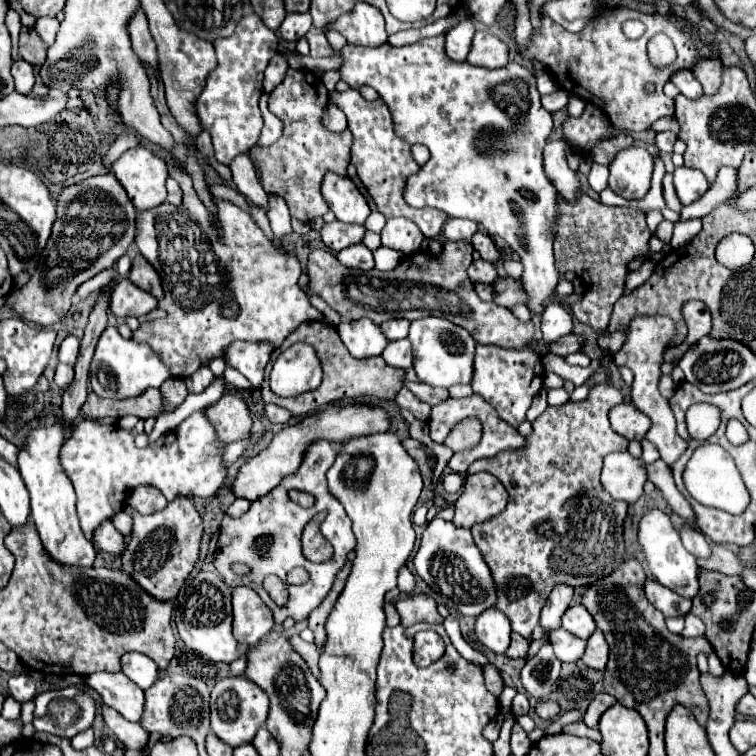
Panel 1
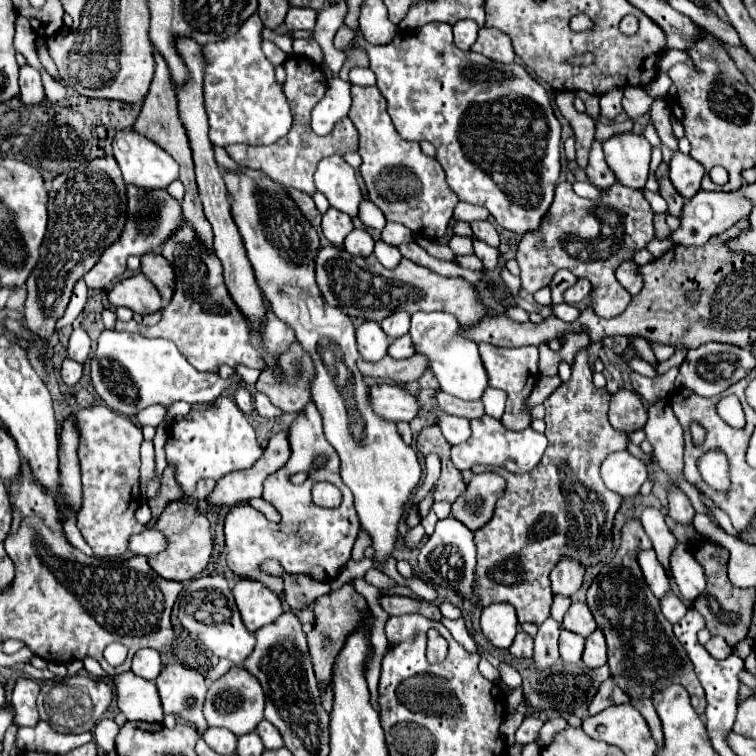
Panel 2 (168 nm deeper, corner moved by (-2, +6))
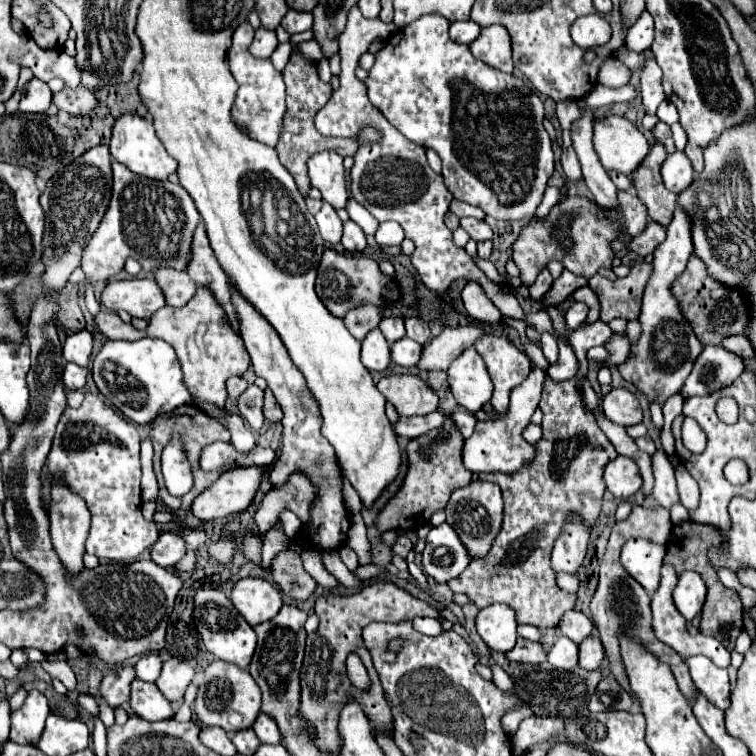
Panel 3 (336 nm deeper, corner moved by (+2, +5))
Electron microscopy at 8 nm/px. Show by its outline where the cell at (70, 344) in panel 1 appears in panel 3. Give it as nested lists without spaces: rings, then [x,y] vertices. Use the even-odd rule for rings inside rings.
[[[82,329],[78,333],[72,333],[64,341],[64,359],[70,363],[76,363],[80,367],[86,367],[92,353],[92,333]]]

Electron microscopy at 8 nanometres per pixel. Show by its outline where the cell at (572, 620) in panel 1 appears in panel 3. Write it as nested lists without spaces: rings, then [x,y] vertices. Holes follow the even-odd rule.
[[[568,611],[562,619],[560,619],[560,625],[558,625],[560,633],[570,637],[574,643],[582,643],[594,629],[592,621],[582,613],[582,611]]]

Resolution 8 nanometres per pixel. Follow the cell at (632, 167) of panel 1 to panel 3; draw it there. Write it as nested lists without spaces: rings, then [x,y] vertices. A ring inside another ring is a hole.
[[[616,115],[596,121],[592,143],[604,169],[616,169],[624,175],[630,175],[650,151],[644,133]]]

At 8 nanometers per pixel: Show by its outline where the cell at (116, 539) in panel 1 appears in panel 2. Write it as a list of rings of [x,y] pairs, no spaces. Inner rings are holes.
[[[146,528],[146,532],[140,532],[138,536],[130,536],[128,552],[132,554],[152,554],[162,552],[166,548],[166,538],[158,530]]]

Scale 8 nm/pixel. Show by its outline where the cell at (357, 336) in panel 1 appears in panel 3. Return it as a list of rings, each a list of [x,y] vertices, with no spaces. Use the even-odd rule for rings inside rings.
[[[372,329],[362,341],[362,363],[370,371],[384,371],[390,365],[390,345],[380,329]]]

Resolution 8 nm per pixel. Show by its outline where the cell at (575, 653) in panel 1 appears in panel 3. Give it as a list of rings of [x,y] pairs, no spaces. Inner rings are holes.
[[[558,637],[548,651],[548,663],[556,669],[572,669],[578,665],[578,645],[568,637]]]

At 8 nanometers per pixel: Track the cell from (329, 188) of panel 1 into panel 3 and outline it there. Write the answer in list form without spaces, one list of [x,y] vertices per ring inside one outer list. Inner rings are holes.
[[[334,151],[314,153],[308,159],[308,177],[312,187],[316,187],[324,201],[328,201],[334,209],[346,207],[348,191],[346,191],[346,177],[342,157]]]

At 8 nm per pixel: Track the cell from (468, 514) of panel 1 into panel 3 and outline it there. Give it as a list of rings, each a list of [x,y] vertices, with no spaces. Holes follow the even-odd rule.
[[[472,481],[470,485],[454,491],[450,495],[450,501],[446,505],[446,523],[458,533],[462,545],[466,545],[466,551],[472,559],[486,557],[486,551],[490,551],[490,545],[494,543],[494,537],[498,535],[502,527],[502,493],[496,483],[488,481]]]

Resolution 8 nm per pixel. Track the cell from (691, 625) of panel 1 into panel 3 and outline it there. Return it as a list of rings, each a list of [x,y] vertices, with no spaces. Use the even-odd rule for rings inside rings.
[[[690,657],[688,669],[692,675],[694,685],[698,691],[702,691],[708,701],[712,701],[720,709],[730,707],[730,683],[728,683],[728,671],[716,667],[708,657]]]

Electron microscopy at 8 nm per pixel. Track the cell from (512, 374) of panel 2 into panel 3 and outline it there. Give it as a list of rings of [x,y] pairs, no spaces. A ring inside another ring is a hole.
[[[488,333],[486,337],[480,337],[474,347],[482,355],[494,383],[494,395],[490,403],[498,413],[506,413],[510,391],[532,371],[530,359],[504,335]]]

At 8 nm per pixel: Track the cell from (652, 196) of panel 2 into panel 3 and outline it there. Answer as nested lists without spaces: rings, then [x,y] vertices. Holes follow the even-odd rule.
[[[608,171],[608,175],[612,177],[612,181],[614,181],[614,185],[616,185],[618,189],[624,189],[624,191],[628,191],[628,193],[634,193],[634,187],[632,187],[632,179],[630,179],[628,175],[622,175],[622,173],[614,173],[614,171]]]

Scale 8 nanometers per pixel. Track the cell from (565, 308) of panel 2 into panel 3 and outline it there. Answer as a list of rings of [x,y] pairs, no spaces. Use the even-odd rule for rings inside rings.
[[[572,303],[570,309],[566,311],[566,327],[568,329],[576,329],[580,327],[588,317],[588,305],[586,303]]]

